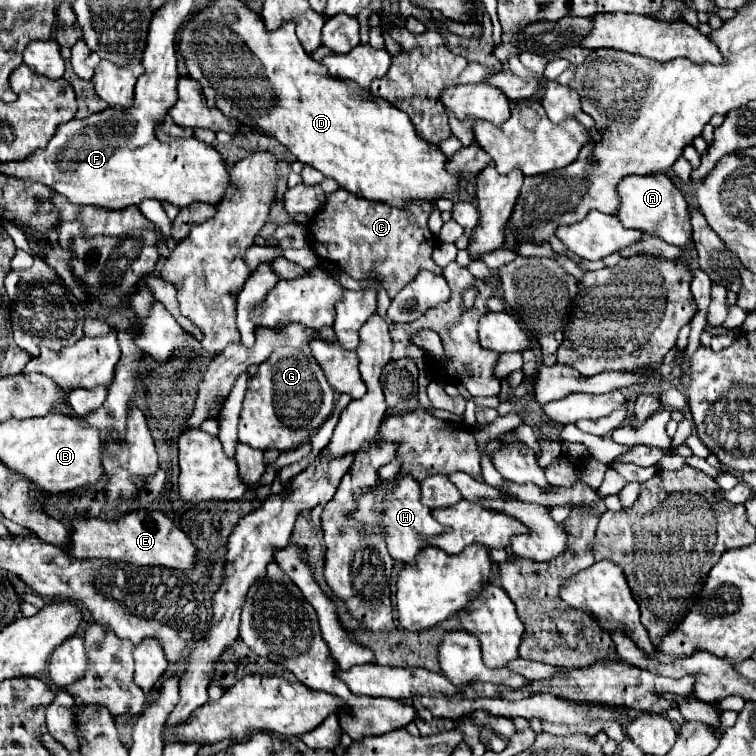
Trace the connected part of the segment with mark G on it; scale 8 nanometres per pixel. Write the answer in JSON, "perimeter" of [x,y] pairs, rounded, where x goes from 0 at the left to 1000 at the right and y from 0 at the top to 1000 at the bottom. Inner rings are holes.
{"perimeter":[[[369,459],[351,480],[343,483],[340,496],[335,496],[327,509],[316,552],[316,583],[343,594],[366,591],[369,597],[382,597],[396,591],[411,581],[417,567],[422,567],[430,554],[435,554],[440,528],[443,517],[433,509],[433,501],[411,467],[401,462],[388,464],[385,459]]]}

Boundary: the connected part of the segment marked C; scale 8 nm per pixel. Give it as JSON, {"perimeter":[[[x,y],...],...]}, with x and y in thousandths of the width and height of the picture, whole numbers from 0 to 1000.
{"perimeter":[[[448,250],[435,258],[433,271],[427,279],[422,279],[411,295],[409,295],[409,321],[419,340],[433,343],[443,348],[451,358],[456,358],[467,369],[480,369],[488,358],[499,358],[507,366],[507,380],[520,396],[538,374],[549,369],[549,364],[557,356],[583,361],[583,356],[573,348],[570,335],[575,329],[575,313],[565,300],[565,290],[570,282],[570,271],[560,266],[541,266],[533,274],[520,274],[507,266],[488,266],[483,261],[475,261],[470,255],[462,255],[459,250]]]}

